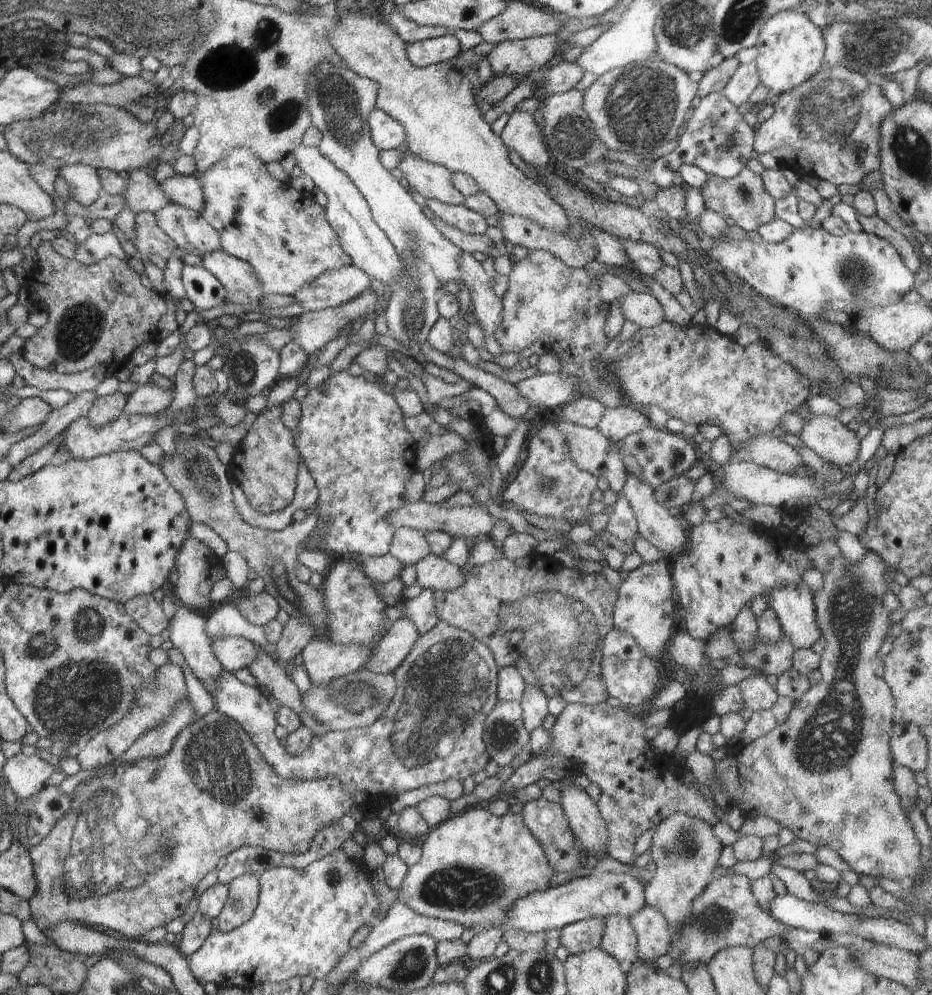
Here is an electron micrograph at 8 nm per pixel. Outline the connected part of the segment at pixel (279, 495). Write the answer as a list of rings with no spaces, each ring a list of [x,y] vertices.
[[[281,406],[262,411],[246,437],[234,448],[228,470],[243,488],[248,504],[260,514],[284,510],[294,500],[300,455],[292,446],[292,433],[281,421]]]

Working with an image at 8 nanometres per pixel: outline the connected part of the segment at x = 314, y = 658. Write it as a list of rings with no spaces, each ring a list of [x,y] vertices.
[[[318,635],[317,637],[314,637],[313,639],[310,639],[308,641],[308,644],[305,644],[303,646],[303,649],[301,650],[302,653],[302,658],[304,660],[304,668],[306,668],[306,672],[308,672],[308,676],[311,680],[311,684],[317,687],[321,687],[322,685],[329,685],[330,683],[334,682],[334,680],[336,680],[338,677],[343,677],[352,673],[355,673],[358,670],[361,670],[361,666],[366,662],[369,661],[369,656],[370,653],[374,653],[374,650],[376,650],[377,648],[377,644],[379,643],[379,640],[376,643],[373,643],[372,647],[364,647],[364,646],[358,646],[358,645],[348,645],[348,646],[344,646],[344,645],[333,645],[328,639],[321,638],[320,635]]]

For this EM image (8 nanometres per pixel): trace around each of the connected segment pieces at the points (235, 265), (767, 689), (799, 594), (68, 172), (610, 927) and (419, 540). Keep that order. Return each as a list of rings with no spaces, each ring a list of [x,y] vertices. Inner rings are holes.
[[[224,250],[204,255],[203,267],[208,269],[228,290],[228,293],[246,292],[253,301],[262,295],[262,283],[248,261]]]
[[[762,675],[748,676],[737,685],[743,694],[743,710],[746,708],[752,708],[754,711],[771,709],[780,697],[774,686],[770,685]]]
[[[803,581],[797,585],[780,587],[769,594],[770,608],[776,613],[783,634],[796,649],[810,648],[821,637],[816,624],[812,594]]]
[[[66,165],[57,170],[68,186],[73,187],[72,197],[83,207],[89,207],[105,192],[101,183],[99,169],[88,165]]]
[[[605,917],[601,947],[626,969],[639,960],[637,936],[627,918]]]
[[[398,527],[395,530],[389,553],[401,563],[415,565],[431,554],[423,531],[410,527]]]

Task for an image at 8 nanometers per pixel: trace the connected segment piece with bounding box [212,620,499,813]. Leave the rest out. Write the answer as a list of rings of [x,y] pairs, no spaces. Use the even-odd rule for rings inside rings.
[[[439,620],[432,630],[418,637],[410,654],[392,673],[397,682],[397,692],[384,715],[369,727],[314,735],[308,750],[299,755],[291,755],[280,744],[274,733],[277,720],[270,705],[272,700],[268,700],[258,687],[241,683],[234,673],[225,670],[212,699],[213,702],[216,701],[216,709],[244,727],[253,745],[280,778],[295,781],[339,778],[350,798],[355,790],[360,790],[377,813],[375,806],[380,801],[390,804],[399,795],[413,788],[444,782],[449,778],[463,782],[468,776],[485,770],[490,756],[483,743],[483,732],[487,714],[498,700],[498,669],[492,651],[482,641],[469,632]]]

